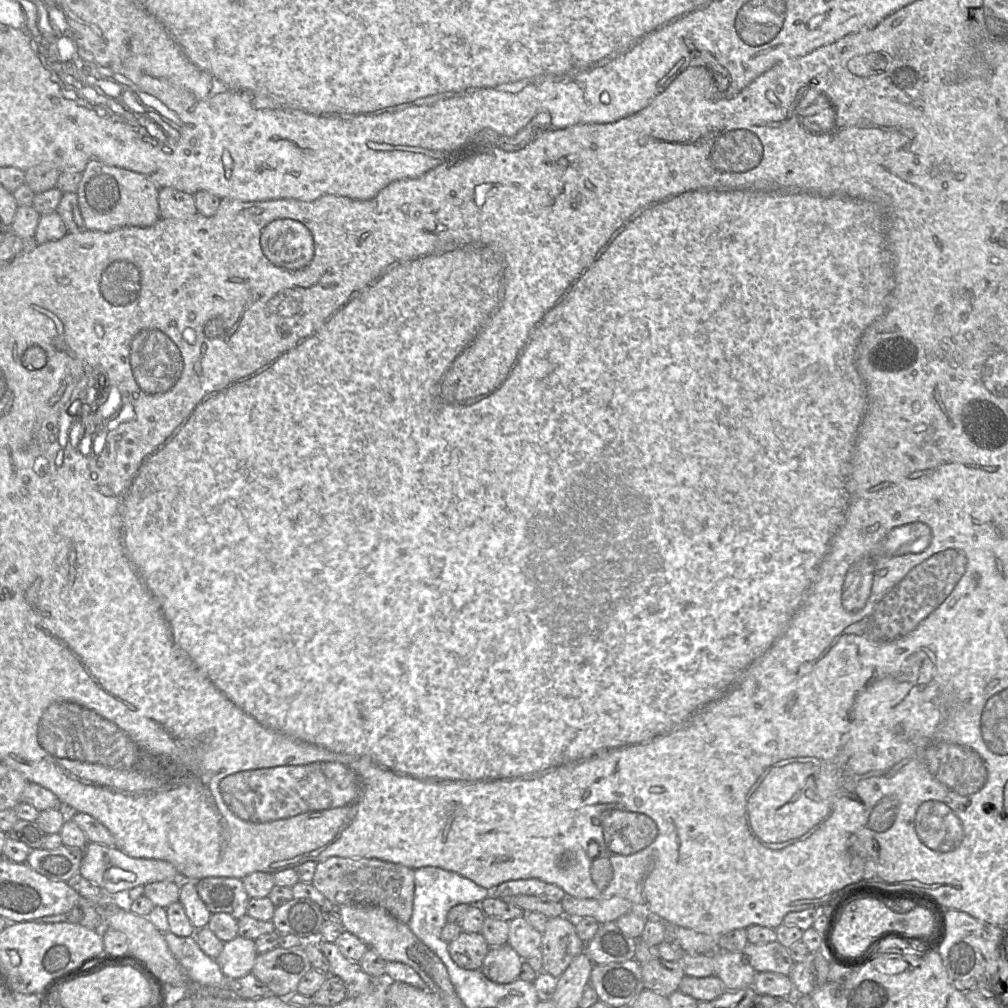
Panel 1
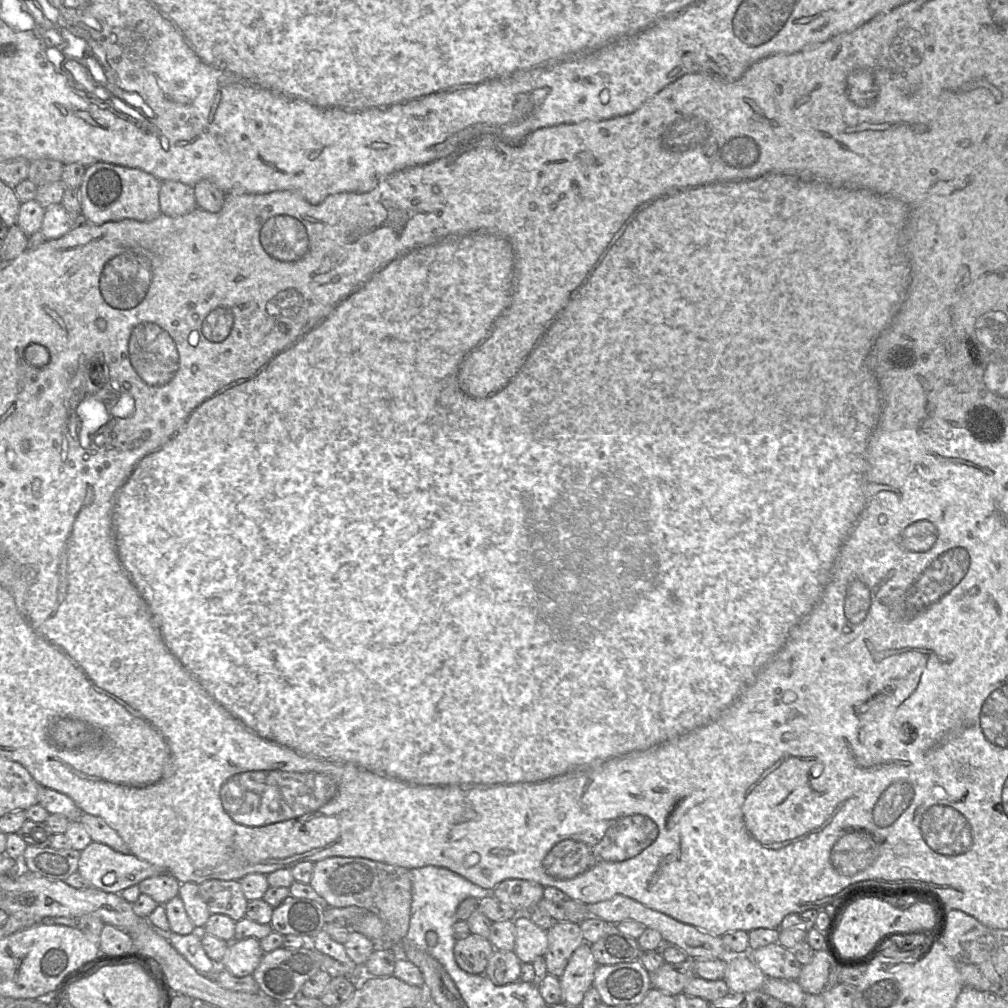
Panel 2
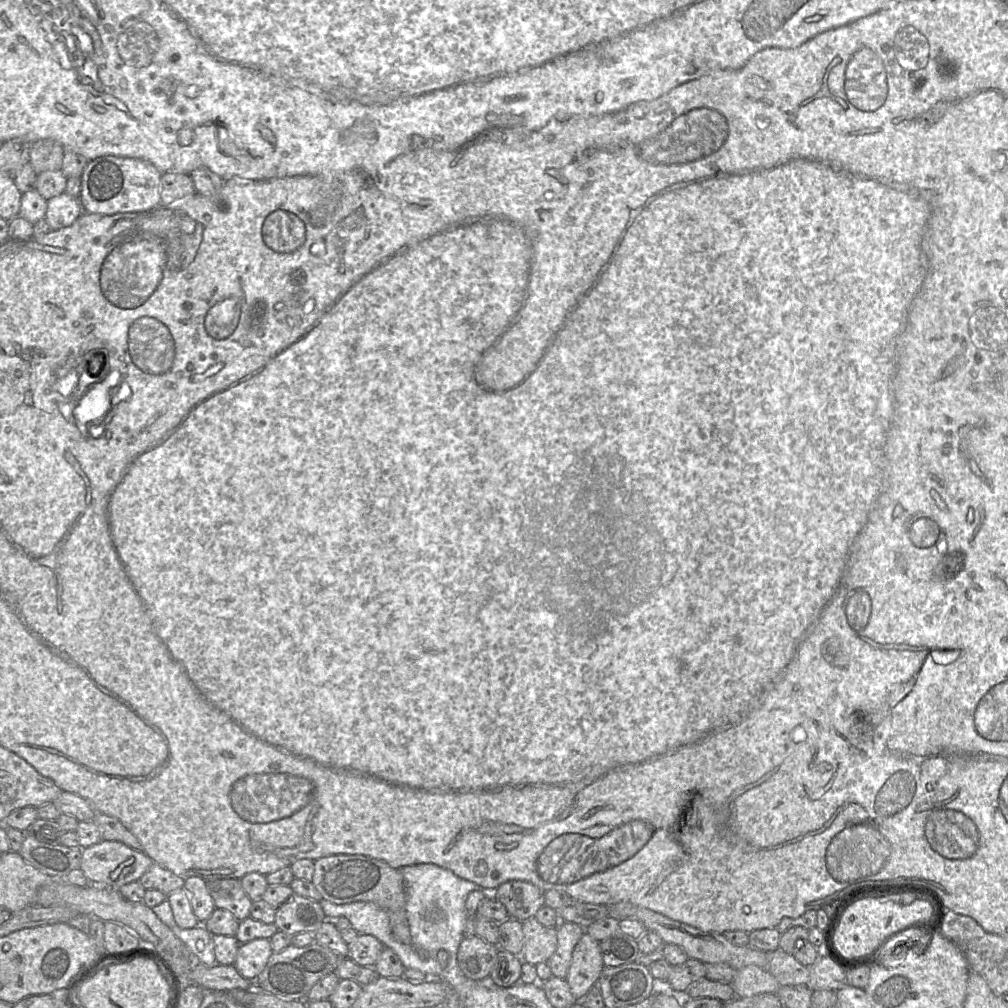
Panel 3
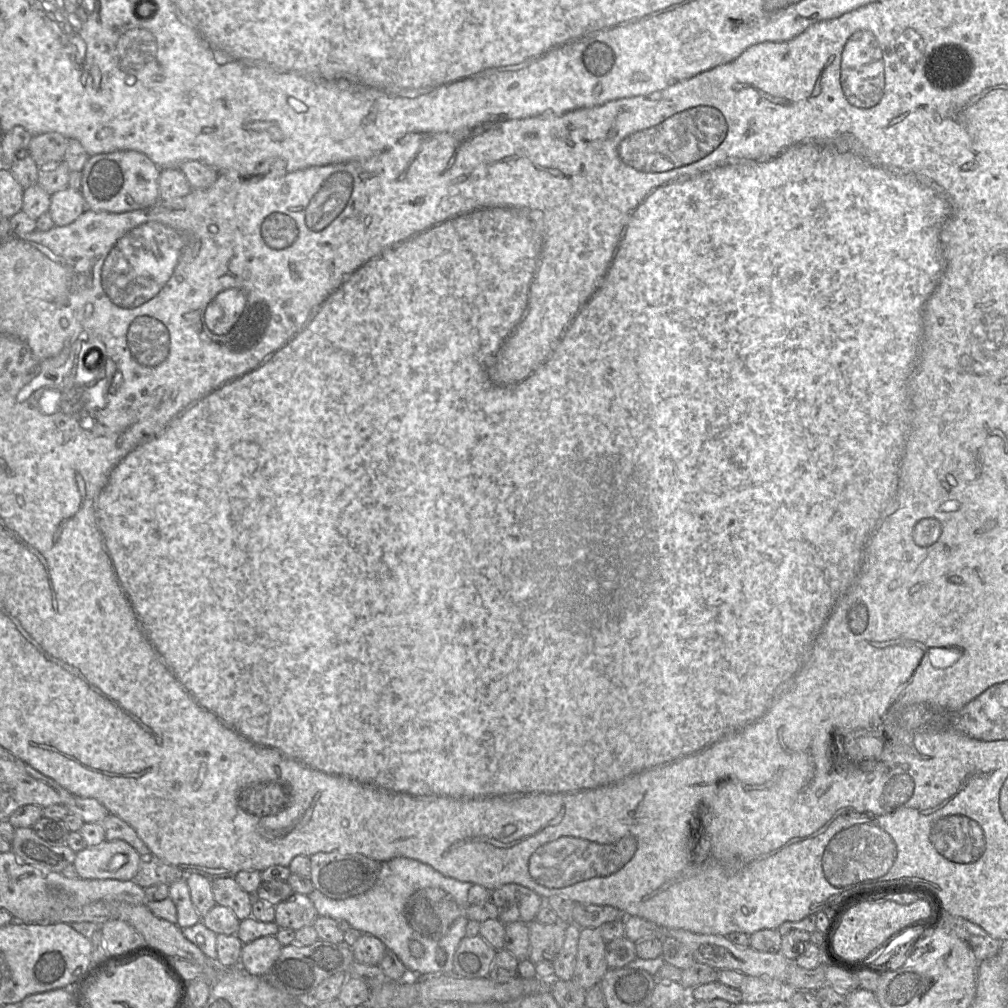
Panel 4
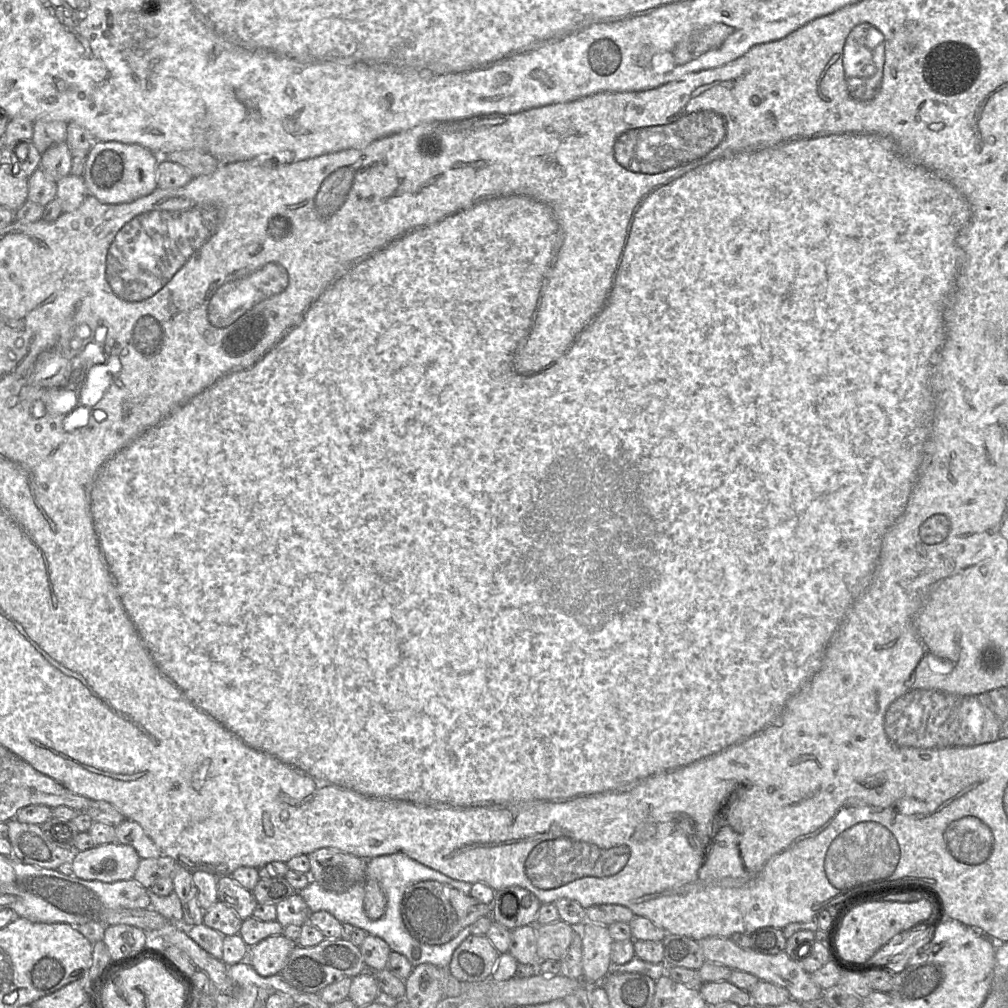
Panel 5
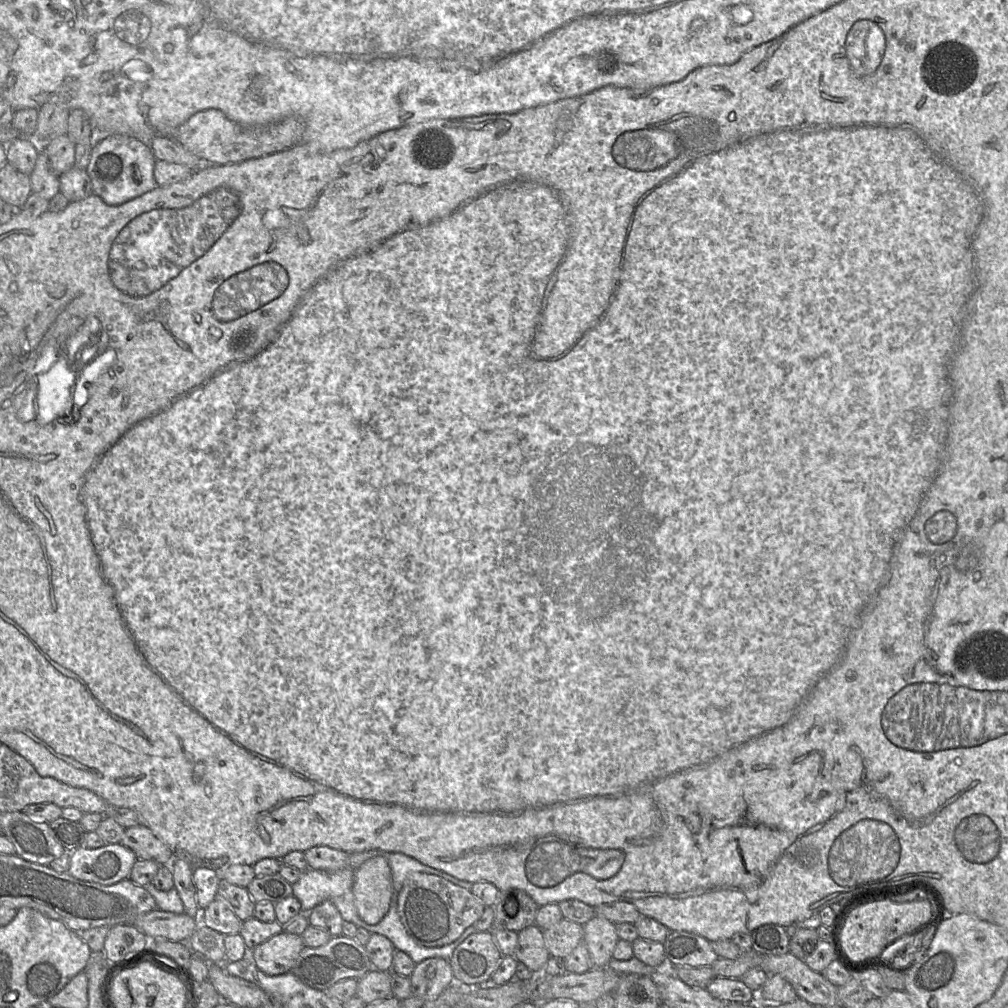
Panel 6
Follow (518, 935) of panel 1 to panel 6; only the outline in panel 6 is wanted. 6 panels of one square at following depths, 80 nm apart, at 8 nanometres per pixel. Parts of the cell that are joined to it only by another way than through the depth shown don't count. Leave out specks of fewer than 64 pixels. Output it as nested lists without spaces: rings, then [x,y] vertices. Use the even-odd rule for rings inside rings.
[[[565,918],[542,932],[551,957],[565,959],[583,942],[583,925]]]

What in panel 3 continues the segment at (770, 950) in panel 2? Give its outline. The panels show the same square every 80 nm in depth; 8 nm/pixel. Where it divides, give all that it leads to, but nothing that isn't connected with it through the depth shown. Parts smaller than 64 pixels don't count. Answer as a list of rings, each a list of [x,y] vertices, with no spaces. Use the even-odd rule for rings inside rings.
[[[778,948],[769,952],[767,971],[775,977],[779,985],[807,985],[811,968],[800,964],[793,955]]]

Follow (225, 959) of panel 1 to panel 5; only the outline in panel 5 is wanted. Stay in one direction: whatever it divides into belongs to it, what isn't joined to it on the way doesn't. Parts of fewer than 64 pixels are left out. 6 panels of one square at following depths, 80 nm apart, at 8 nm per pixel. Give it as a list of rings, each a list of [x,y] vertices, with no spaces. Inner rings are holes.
[[[282,934],[270,936],[249,947],[246,961],[260,976],[273,976],[284,968],[296,945]]]

